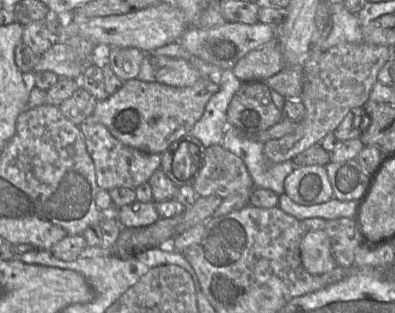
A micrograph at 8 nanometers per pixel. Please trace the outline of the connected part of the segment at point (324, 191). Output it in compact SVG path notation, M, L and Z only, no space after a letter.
M325 166L296 167L284 181L285 194L303 206L323 204L333 198Z

